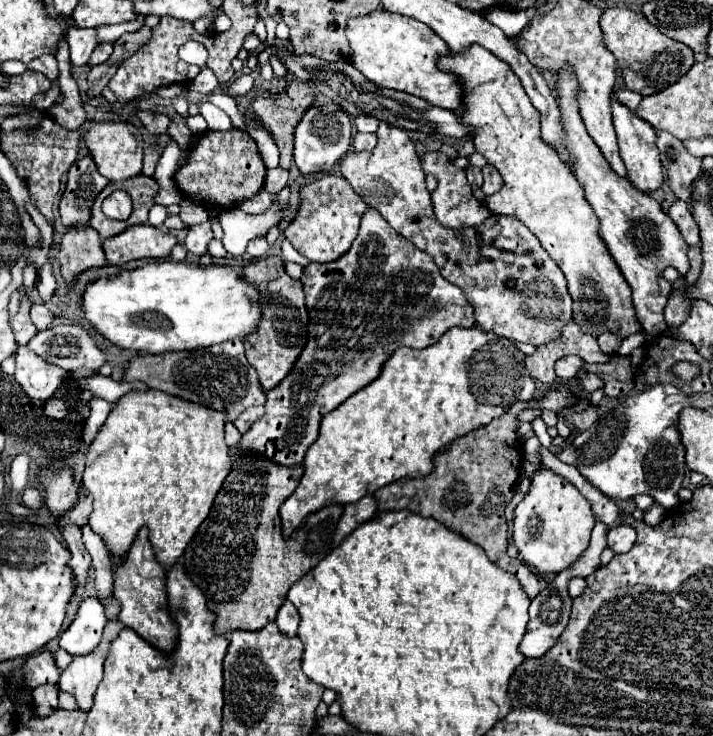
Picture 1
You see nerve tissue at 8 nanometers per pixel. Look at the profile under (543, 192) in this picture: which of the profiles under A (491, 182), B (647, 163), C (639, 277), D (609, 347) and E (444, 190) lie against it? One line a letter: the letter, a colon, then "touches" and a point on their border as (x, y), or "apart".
A: touches (500, 176)
B: apart
C: touches (607, 248)
D: touches (610, 332)
E: touches (486, 207)

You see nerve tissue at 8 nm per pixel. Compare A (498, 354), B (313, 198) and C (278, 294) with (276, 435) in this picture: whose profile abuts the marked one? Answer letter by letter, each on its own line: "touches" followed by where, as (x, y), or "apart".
A: touches (375, 378)
B: touches (350, 245)
C: touches (306, 341)

